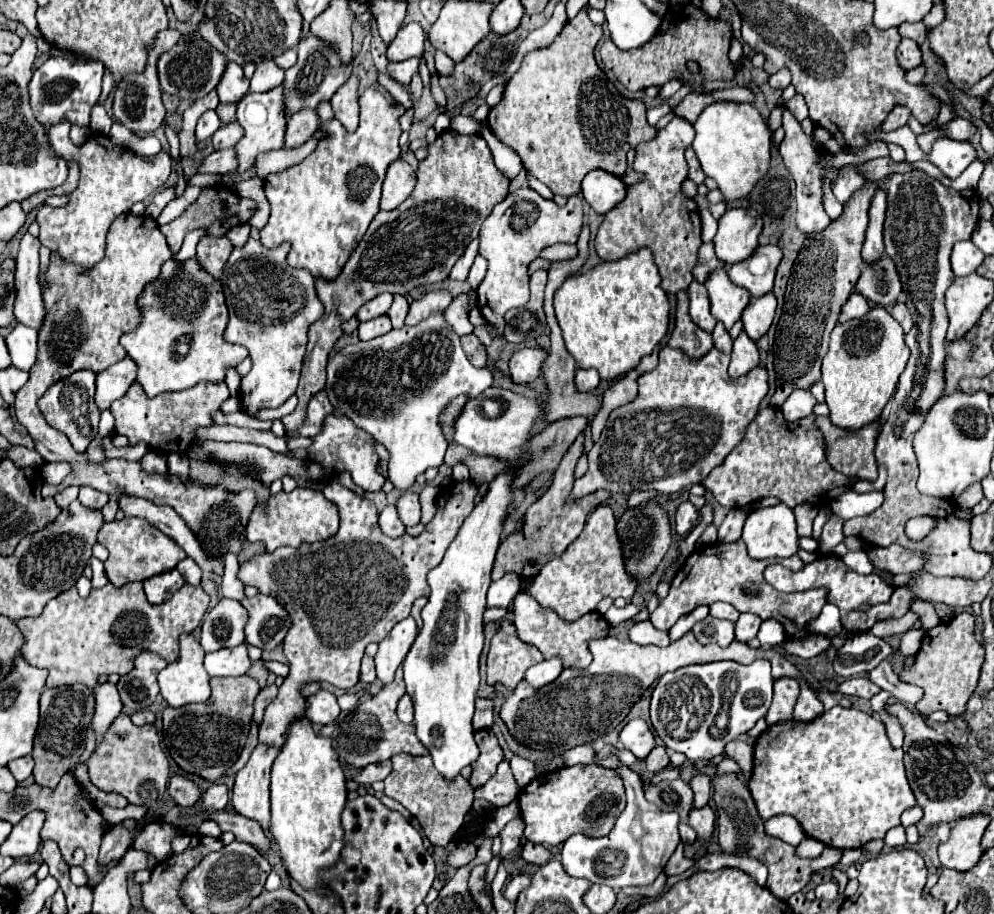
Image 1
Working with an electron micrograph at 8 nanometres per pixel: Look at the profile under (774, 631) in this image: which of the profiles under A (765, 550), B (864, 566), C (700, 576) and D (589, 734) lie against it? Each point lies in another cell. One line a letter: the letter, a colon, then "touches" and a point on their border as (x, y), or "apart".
A: apart
B: apart
C: touches (781, 625)
D: touches (768, 647)

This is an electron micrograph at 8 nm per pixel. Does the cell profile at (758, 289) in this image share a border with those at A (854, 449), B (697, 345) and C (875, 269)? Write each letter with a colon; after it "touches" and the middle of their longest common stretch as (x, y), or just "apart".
A: apart
B: apart
C: apart

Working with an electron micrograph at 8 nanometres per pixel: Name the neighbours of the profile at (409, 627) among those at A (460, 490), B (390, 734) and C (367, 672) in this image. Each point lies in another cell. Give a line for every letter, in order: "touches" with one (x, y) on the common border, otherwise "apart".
A: touches (393, 626)
B: touches (391, 680)
C: touches (374, 669)

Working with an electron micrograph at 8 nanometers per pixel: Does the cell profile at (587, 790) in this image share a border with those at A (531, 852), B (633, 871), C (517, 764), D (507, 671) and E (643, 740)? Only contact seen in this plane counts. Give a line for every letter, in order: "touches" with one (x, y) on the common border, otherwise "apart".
A: touches (540, 844)
B: touches (614, 821)
C: touches (530, 781)
D: apart
E: apart

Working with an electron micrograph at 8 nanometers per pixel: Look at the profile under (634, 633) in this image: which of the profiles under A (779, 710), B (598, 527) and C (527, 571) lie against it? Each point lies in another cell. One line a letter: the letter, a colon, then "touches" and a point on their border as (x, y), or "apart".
A: apart
B: apart
C: apart

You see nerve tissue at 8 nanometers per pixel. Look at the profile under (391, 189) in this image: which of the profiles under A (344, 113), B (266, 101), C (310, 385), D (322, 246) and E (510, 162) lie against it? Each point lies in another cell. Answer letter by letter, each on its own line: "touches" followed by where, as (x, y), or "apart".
A: apart
B: apart
C: touches (405, 198)
D: touches (383, 182)
E: apart

